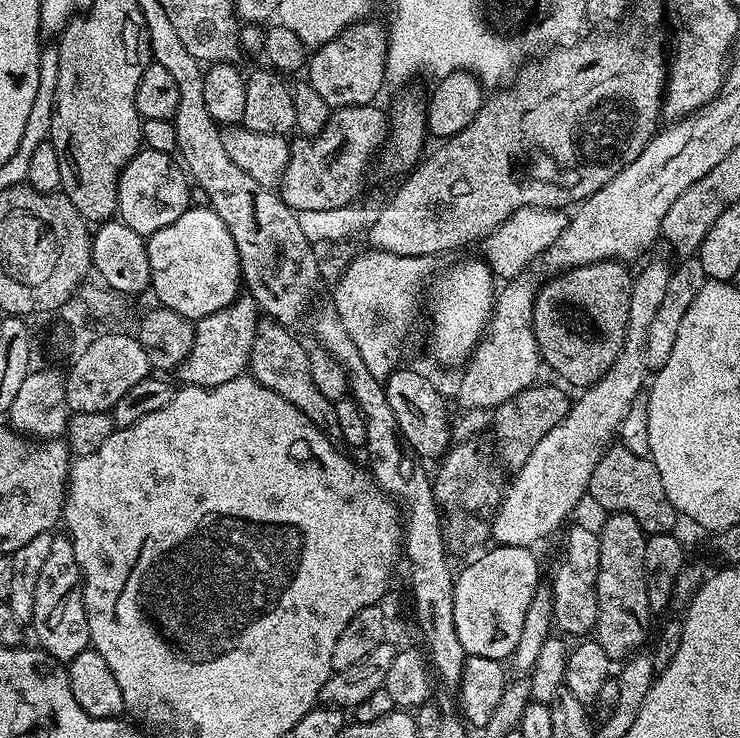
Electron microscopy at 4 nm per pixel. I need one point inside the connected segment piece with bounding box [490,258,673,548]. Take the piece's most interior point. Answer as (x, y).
(547, 488)

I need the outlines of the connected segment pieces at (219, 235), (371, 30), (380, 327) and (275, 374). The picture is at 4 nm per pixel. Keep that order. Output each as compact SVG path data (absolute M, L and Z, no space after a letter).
M189 206L170 226L162 226L153 236L147 237L150 258L151 295L156 295L161 305L193 322L214 314L236 302L242 292L240 259L226 230L226 222L218 218L214 209Z
M365 18L350 25L346 30L342 30L342 34L338 34L338 38L326 42L309 55L306 65L306 73L308 72L306 81L318 92L318 96L329 104L332 110L371 104L377 99L375 96L379 94L380 87L385 87L386 84L384 71L386 62L390 58L388 48L390 49L390 36L385 25L383 28L382 25L375 24L372 18Z
M368 248L358 255L339 278L332 294L332 310L339 314L339 320L346 329L346 334L353 339L362 362L374 378L382 382L390 373L395 372L401 363L400 350L408 334L408 330L416 316L416 308L422 286L428 279L437 275L440 270L439 259L434 256L408 256L390 254L389 251Z
M271 318L261 319L256 327L254 346L248 359L250 375L262 386L274 390L274 394L286 398L286 402L293 404L307 420L311 420L319 428L335 430L338 426L335 403L326 398L326 394L322 394L318 386L314 386L314 374L310 374L309 349L303 348L288 332L291 331L285 325L278 324Z

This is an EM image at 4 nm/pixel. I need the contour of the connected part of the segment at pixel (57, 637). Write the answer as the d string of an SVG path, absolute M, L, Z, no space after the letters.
M53 535L50 542L50 554L42 566L42 574L38 574L38 590L34 594L34 614L30 628L36 631L40 639L37 640L39 647L61 662L73 660L82 654L82 650L90 647L90 630L84 609L84 582L74 558L74 546L67 535Z

